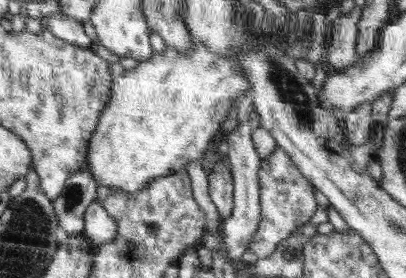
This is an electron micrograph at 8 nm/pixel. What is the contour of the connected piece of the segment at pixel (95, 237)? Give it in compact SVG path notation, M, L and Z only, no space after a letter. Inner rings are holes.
M95 199L85 210L83 233L95 245L105 245L115 241L117 226L112 215Z

